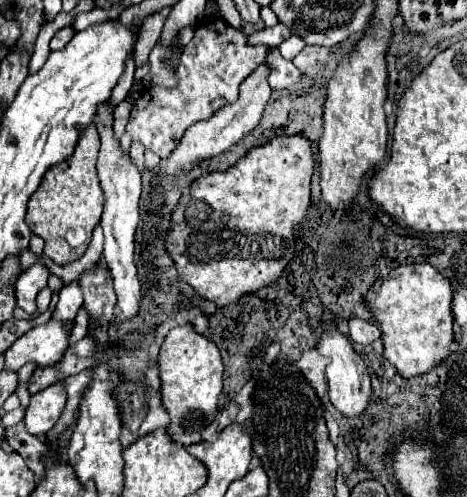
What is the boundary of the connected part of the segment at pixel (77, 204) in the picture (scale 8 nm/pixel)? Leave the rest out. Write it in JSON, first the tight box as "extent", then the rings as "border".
{"extent":[25,124,103,264],"border":[[[91,124],[89,128],[85,128],[81,132],[79,144],[75,146],[73,154],[67,160],[63,160],[61,164],[55,164],[47,170],[47,174],[43,176],[43,182],[39,184],[39,188],[33,192],[33,196],[29,200],[27,216],[25,216],[27,226],[31,228],[33,234],[37,234],[45,240],[45,254],[55,264],[67,264],[67,262],[81,258],[89,246],[93,228],[99,224],[99,216],[103,212],[103,190],[99,188],[99,178],[97,178],[97,168],[95,168],[97,152],[99,152],[99,134],[95,132],[95,126]]]}

